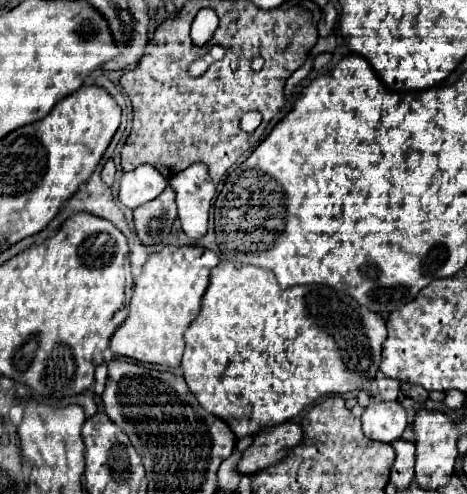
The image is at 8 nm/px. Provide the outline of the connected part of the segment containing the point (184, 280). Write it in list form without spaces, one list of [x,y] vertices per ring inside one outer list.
[[[164,246],[160,252],[150,254],[142,268],[142,274],[134,282],[134,294],[130,300],[128,318],[120,324],[120,328],[114,332],[114,336],[110,340],[112,352],[116,352],[118,356],[136,358],[140,362],[162,364],[162,366],[170,366],[170,368],[180,366],[180,358],[184,352],[182,334],[184,334],[186,326],[196,318],[196,314],[200,310],[200,300],[208,286],[208,274],[218,262],[220,262],[220,258],[216,252],[212,252],[208,248],[200,248],[200,246],[180,246],[180,248]]]

